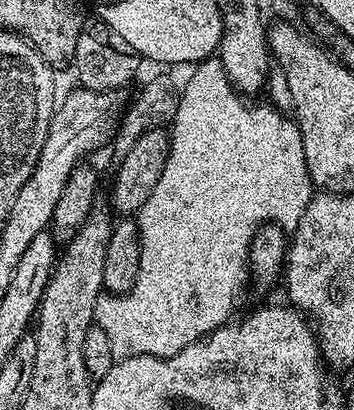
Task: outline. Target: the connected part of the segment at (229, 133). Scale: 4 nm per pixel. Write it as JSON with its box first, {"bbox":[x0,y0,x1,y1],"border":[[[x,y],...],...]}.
{"bbox":[95,56,314,359],"border":[[[211,56],[205,58],[195,67],[196,70],[187,75],[186,86],[181,92],[181,102],[178,104],[177,112],[170,121],[170,141],[168,143],[168,159],[166,168],[162,168],[162,176],[158,180],[154,192],[150,192],[150,200],[140,209],[138,221],[140,224],[140,243],[142,244],[142,260],[138,268],[138,280],[134,280],[134,286],[128,294],[101,293],[96,301],[95,325],[106,332],[110,339],[110,348],[117,359],[129,358],[130,356],[158,356],[169,358],[182,348],[194,344],[199,338],[204,338],[212,330],[225,325],[233,317],[232,309],[236,306],[236,297],[244,286],[244,281],[249,281],[250,267],[248,265],[248,249],[254,240],[254,232],[258,227],[265,224],[279,224],[285,228],[295,227],[298,220],[302,220],[302,212],[310,204],[314,187],[312,177],[306,168],[306,152],[302,152],[302,136],[300,128],[291,117],[279,114],[277,107],[272,104],[268,106],[247,106],[245,99],[239,90],[233,86],[226,76],[224,65],[220,63],[219,57]]]}

